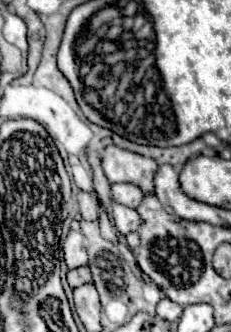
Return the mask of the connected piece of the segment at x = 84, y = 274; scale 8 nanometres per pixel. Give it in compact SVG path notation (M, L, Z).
M75 269L75 271L69 271L67 273L67 277L69 277L69 285L75 289L75 287L79 287L79 285L83 285L83 283L87 283L87 281L91 281L91 275L89 275L89 271L85 269Z

